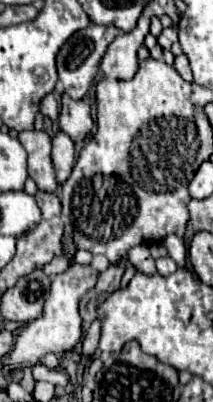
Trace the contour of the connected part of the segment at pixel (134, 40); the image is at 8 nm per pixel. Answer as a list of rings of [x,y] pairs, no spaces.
[[[142,16],[140,24],[132,32],[120,32],[112,46],[108,46],[100,72],[108,78],[118,78],[118,80],[130,80],[136,70],[138,70],[138,50],[144,44],[146,38],[146,22],[152,16]]]

